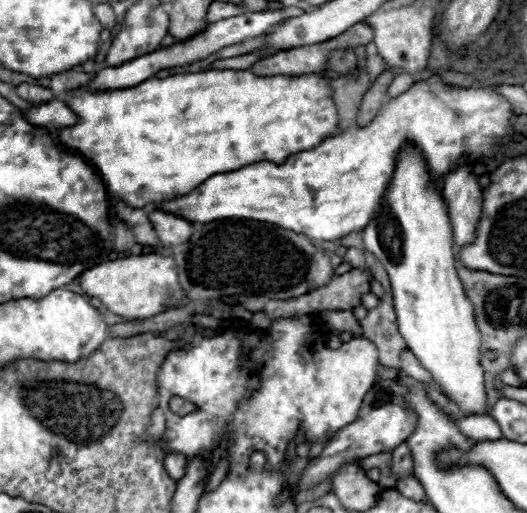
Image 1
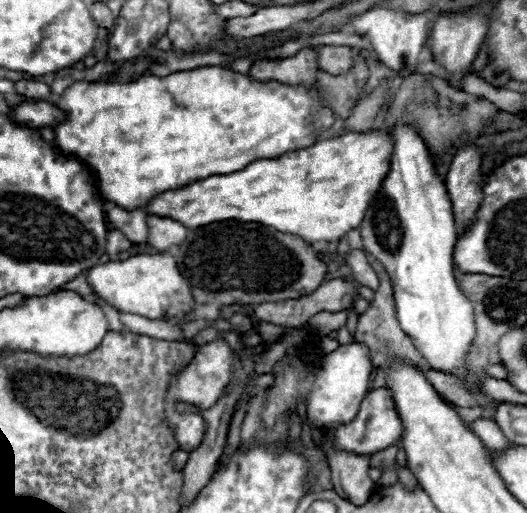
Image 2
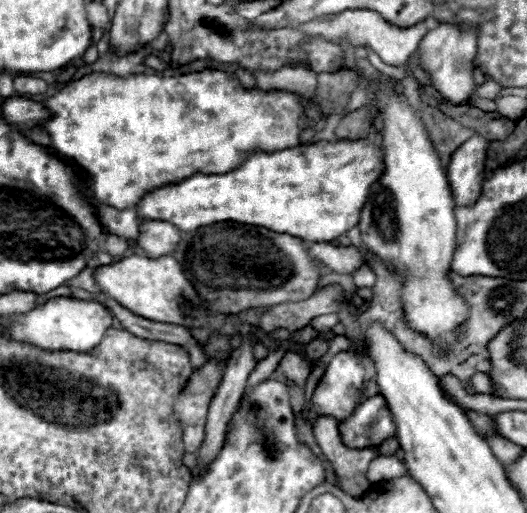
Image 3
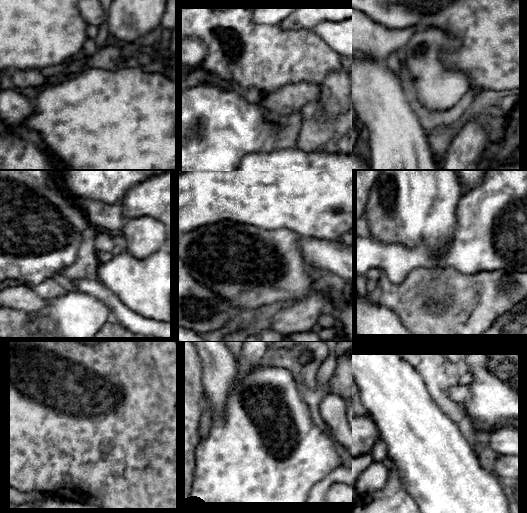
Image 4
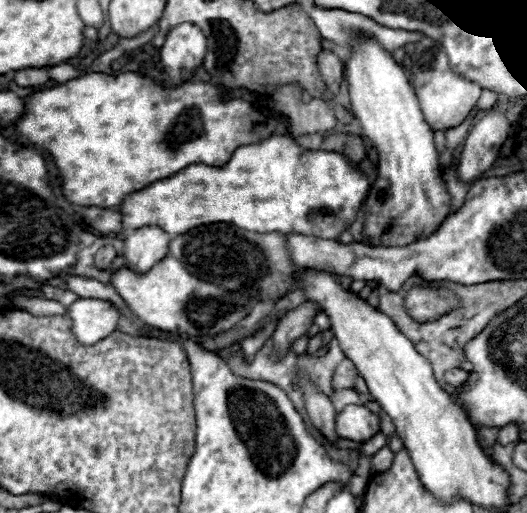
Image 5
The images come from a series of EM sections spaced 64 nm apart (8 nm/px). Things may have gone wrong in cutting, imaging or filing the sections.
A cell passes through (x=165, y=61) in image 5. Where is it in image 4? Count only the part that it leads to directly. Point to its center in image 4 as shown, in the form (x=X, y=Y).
(x=191, y=51)

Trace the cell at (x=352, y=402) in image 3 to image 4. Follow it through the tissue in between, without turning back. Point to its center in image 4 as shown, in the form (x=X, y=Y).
(x=346, y=381)

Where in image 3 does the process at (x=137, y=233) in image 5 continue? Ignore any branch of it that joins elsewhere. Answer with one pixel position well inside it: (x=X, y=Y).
(x=158, y=238)

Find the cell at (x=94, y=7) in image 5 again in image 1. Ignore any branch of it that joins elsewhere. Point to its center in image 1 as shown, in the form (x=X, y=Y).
(x=103, y=12)

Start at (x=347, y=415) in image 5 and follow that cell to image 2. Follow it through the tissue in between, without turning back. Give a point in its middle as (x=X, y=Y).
(x=378, y=426)

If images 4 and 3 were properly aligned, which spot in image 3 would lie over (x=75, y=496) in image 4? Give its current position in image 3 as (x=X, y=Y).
(x=65, y=501)

